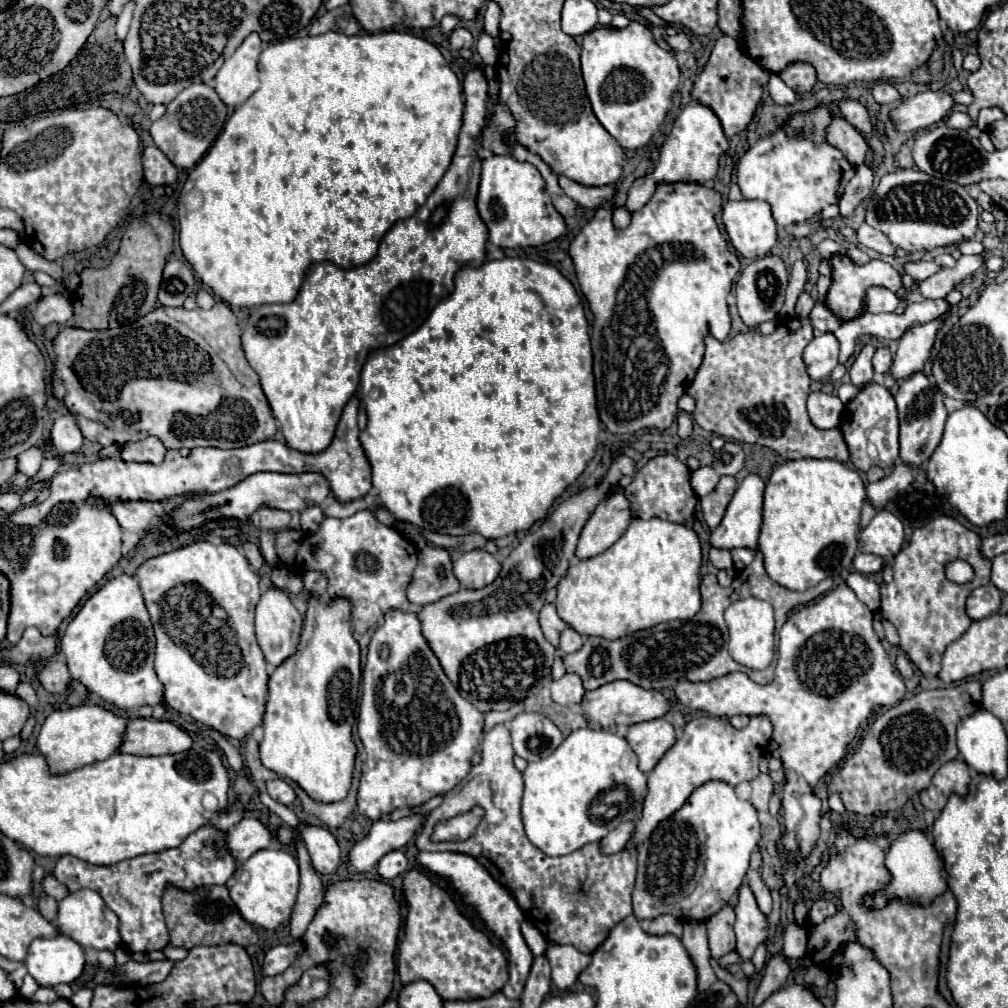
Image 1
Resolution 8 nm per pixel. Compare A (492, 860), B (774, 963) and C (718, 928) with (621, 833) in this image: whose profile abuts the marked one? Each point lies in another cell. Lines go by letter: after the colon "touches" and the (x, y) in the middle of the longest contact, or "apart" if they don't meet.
A: touches (608, 854)
B: apart
C: apart

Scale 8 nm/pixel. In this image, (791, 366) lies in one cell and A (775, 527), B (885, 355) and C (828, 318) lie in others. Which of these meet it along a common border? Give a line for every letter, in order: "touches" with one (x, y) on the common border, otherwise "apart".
A: touches (816, 458)
B: apart
C: touches (811, 325)

